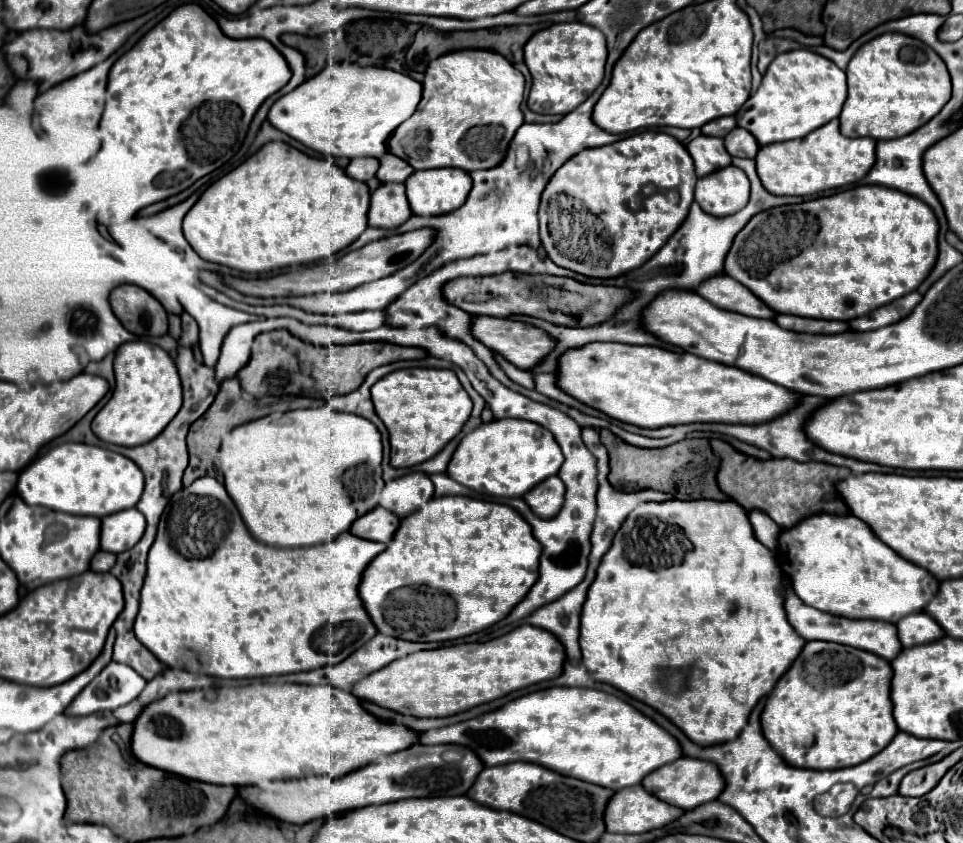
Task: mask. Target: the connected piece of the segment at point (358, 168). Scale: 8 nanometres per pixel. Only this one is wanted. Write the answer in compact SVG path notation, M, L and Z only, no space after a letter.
M352 158L348 168L346 168L346 174L354 180L360 180L360 182L374 178L376 172L378 172L378 160L376 158Z

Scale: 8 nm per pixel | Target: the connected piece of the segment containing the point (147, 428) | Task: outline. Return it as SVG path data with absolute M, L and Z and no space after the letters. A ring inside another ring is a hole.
M134 340L116 350L114 374L116 388L106 406L92 420L92 432L108 444L146 444L166 428L170 418L174 418L182 406L182 386L174 360L160 346Z

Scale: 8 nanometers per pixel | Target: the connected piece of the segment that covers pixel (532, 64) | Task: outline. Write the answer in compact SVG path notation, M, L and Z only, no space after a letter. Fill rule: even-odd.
M582 22L552 24L524 44L524 62L532 74L528 108L540 114L568 114L580 106L602 82L606 64L606 38Z

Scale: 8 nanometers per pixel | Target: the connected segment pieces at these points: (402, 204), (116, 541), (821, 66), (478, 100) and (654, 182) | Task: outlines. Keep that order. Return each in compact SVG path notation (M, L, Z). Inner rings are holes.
M380 184L380 188L372 192L372 202L370 202L370 210L368 210L368 226L398 228L410 216L412 216L412 210L410 210L410 204L406 198L404 184Z
M136 508L110 514L108 518L102 518L100 548L112 554L130 550L142 538L144 528L146 528L146 520Z
M792 50L778 54L768 66L760 88L738 110L736 120L740 128L746 128L756 136L758 144L786 142L804 138L812 130L838 118L846 100L846 74L828 58L810 50Z
M458 50L442 54L432 60L424 78L424 94L418 110L410 116L410 120L402 122L390 142L388 148L398 158L410 162L414 170L428 168L462 168L466 172L486 170L498 166L508 152L508 144L514 138L516 130L524 124L524 116L520 104L524 100L526 80L520 70L516 70L502 54L492 50Z
M646 130L646 132L638 132L638 134L632 134L624 140L618 140L614 144L608 144L608 146L600 146L600 148L588 148L588 150L582 150L580 154L572 156L554 176L552 180L548 182L546 190L542 192L542 202L540 202L540 242L548 254L548 258L562 266L562 268L568 268L572 272L578 272L578 274L584 274L584 276L590 276L590 278L616 278L624 272L630 272L634 268L640 268L644 262L648 262L664 244L666 240L680 228L680 224L684 222L686 214L688 214L688 208L694 200L694 186L696 186L696 174L694 174L694 162L686 150L686 146L682 142L678 142L674 136L670 134L664 134L664 132L652 132L652 130Z

